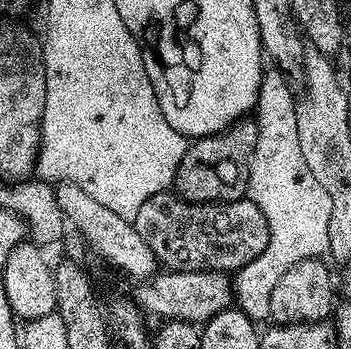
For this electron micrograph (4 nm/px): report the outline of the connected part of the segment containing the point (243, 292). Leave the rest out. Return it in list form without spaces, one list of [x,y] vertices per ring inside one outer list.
[[[262,73],[257,93],[257,143],[249,165],[247,191],[249,201],[256,204],[263,216],[267,216],[269,239],[265,251],[231,278],[236,305],[254,320],[270,317],[271,292],[287,268],[308,258],[329,254],[331,196],[323,192],[323,184],[311,176],[311,168],[307,168],[307,160],[303,160],[303,148],[299,148],[295,90],[293,94],[284,73],[272,73]]]

